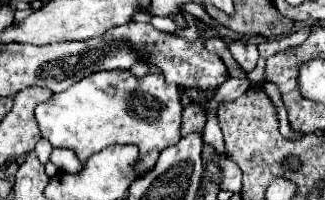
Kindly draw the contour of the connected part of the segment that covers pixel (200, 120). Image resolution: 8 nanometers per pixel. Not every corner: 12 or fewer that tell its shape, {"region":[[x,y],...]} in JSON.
{"region":[[199,104],[183,108],[181,134],[203,132],[205,112]]}

